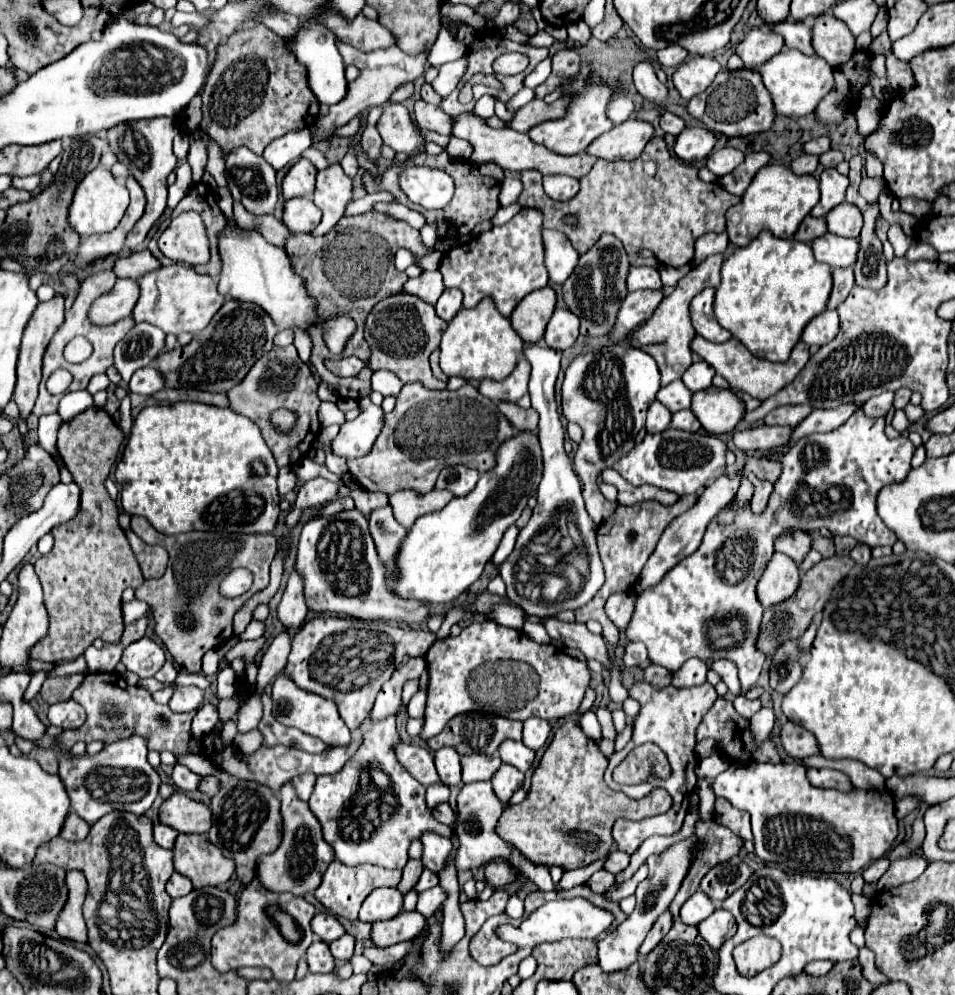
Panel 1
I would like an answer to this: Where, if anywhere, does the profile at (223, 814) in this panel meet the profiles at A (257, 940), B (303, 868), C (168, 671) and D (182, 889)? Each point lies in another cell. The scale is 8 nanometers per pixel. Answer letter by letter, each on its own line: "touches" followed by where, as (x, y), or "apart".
A: touches (249, 883)
B: touches (281, 835)
C: apart
D: apart

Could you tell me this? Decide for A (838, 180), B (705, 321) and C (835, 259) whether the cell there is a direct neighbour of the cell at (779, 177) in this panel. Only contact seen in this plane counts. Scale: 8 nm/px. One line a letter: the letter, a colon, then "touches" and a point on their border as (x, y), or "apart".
A: touches (819, 197)
B: apart
C: apart

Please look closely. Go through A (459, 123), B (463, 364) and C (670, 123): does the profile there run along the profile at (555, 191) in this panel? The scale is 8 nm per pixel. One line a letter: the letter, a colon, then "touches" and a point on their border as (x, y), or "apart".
A: touches (562, 174)
B: apart
C: apart

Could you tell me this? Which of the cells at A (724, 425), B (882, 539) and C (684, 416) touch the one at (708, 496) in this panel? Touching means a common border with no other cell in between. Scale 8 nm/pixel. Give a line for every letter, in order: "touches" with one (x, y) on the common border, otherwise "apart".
A: apart
B: touches (680, 560)
C: apart

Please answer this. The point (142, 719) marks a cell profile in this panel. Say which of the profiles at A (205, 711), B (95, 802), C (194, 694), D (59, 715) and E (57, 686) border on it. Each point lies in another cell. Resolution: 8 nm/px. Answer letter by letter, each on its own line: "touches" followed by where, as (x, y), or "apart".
A: touches (191, 725)
B: touches (129, 737)
C: touches (180, 712)
D: touches (83, 710)
E: touches (78, 686)

